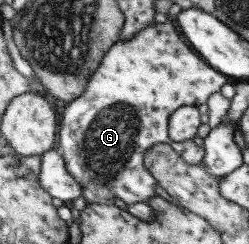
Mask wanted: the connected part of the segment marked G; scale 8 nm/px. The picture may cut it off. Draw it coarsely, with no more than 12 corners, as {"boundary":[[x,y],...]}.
{"boundary":[[171,22],[104,55],[62,112],[58,152],[88,204],[134,204],[180,106],[228,82]]}

